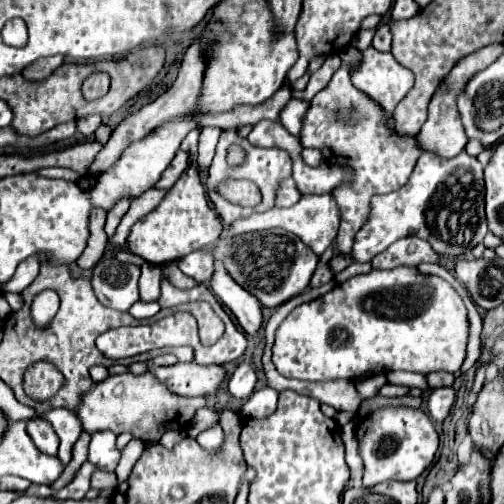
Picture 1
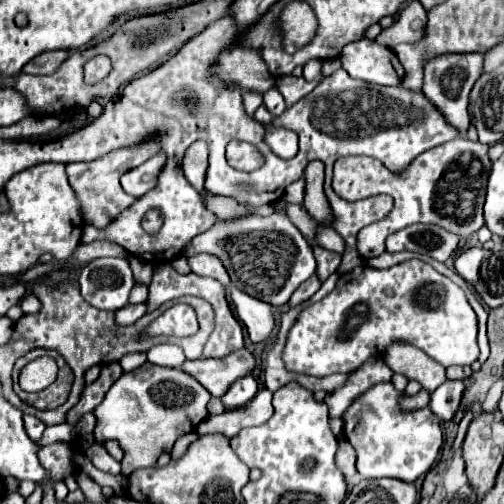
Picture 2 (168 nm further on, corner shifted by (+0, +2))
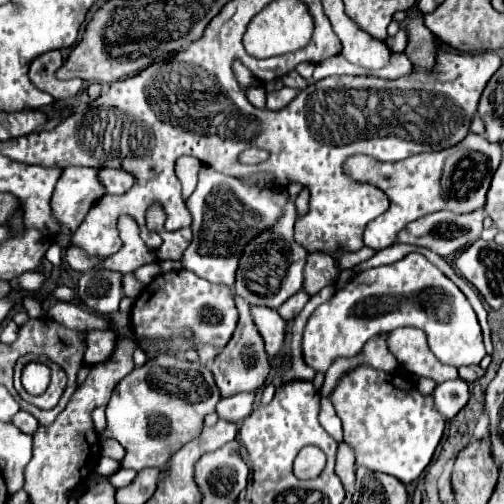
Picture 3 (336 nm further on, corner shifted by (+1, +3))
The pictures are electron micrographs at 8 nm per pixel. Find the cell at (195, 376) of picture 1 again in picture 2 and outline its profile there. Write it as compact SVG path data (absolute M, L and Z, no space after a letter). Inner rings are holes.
M240 349L240 351L230 353L224 359L194 359L194 361L184 361L180 369L184 373L192 375L214 397L222 397L236 379L252 373L252 369L254 369L254 357L246 349Z

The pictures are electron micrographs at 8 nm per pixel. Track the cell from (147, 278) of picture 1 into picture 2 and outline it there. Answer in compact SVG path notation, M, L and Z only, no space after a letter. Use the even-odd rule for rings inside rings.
M136 283L130 295L130 303L146 303L146 299L148 299L148 285Z

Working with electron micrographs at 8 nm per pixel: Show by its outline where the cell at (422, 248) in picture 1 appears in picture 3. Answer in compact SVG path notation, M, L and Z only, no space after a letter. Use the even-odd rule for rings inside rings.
M439 210L435 214L427 214L415 222L411 222L407 226L407 230L401 230L397 236L397 242L405 242L405 244L415 244L415 246L423 246L429 248L433 252L437 252L439 256L449 256L451 252L461 252L463 248L467 248L469 244L473 244L481 232L483 232L483 218L485 218L485 210L473 210L471 214L451 214L449 210Z

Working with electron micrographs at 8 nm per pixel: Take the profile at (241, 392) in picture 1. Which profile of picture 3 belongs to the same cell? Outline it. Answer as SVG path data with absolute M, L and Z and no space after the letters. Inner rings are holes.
M241 392L241 394L229 396L229 398L221 398L221 402L217 404L217 416L221 420L237 424L251 414L253 398L255 398L255 394L251 394L251 392Z

